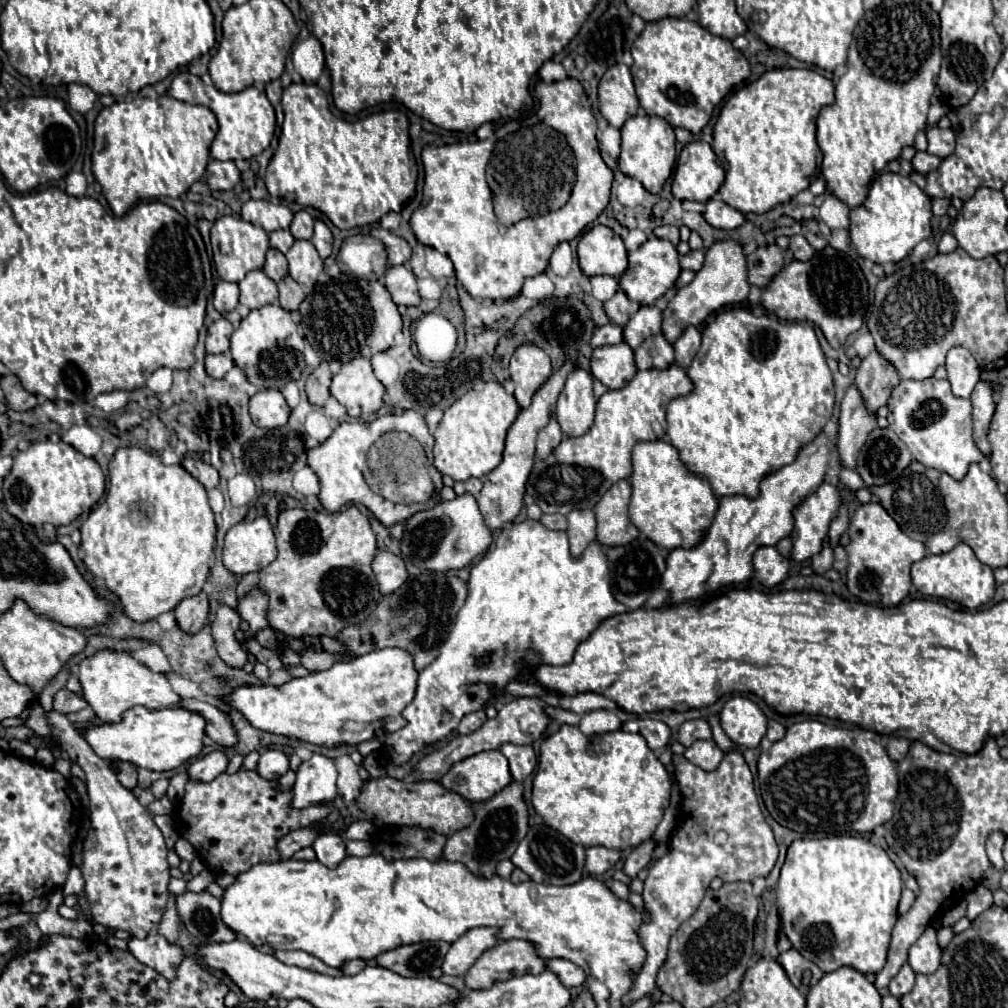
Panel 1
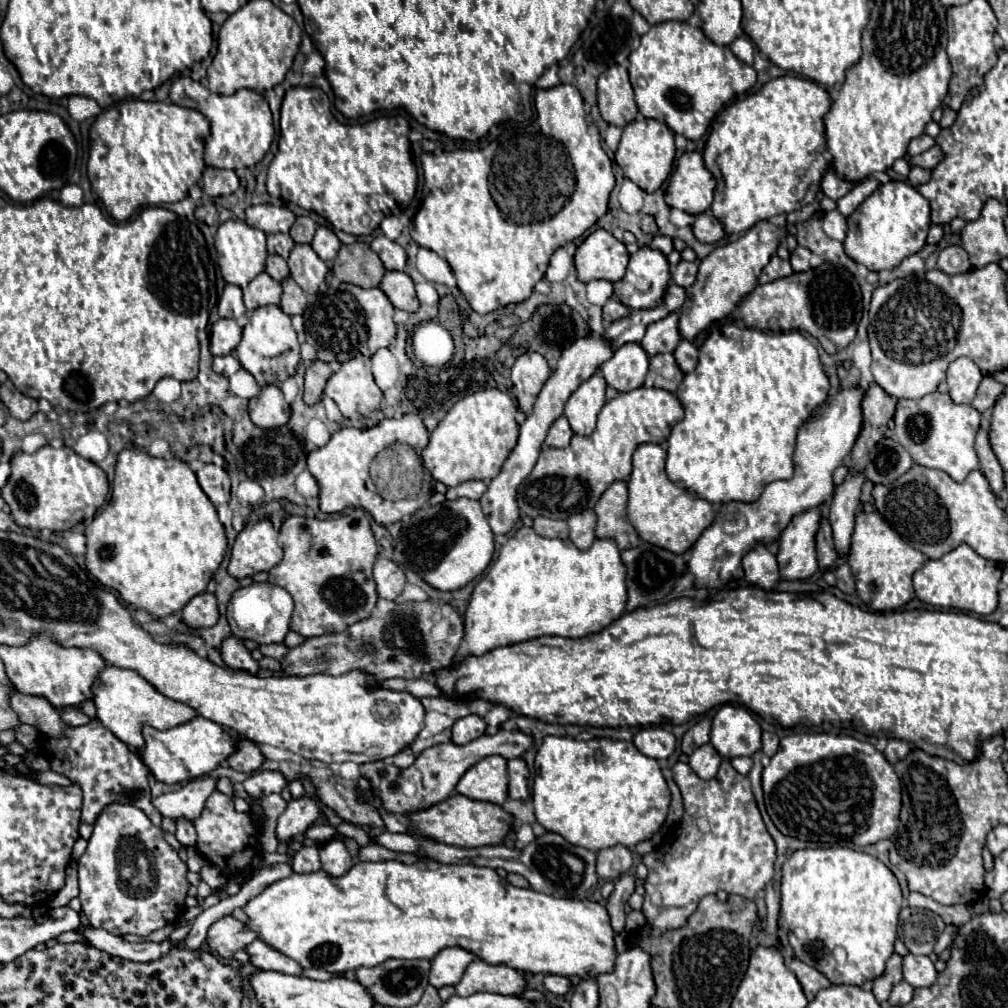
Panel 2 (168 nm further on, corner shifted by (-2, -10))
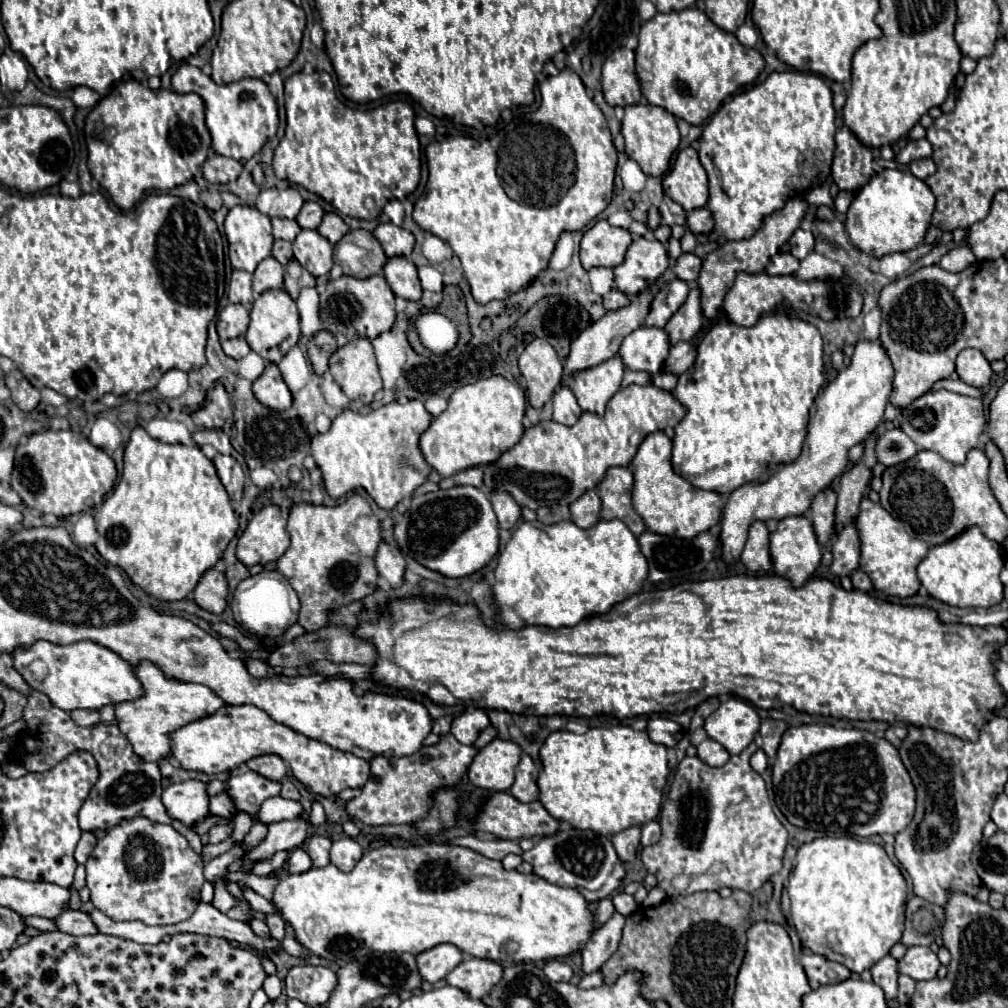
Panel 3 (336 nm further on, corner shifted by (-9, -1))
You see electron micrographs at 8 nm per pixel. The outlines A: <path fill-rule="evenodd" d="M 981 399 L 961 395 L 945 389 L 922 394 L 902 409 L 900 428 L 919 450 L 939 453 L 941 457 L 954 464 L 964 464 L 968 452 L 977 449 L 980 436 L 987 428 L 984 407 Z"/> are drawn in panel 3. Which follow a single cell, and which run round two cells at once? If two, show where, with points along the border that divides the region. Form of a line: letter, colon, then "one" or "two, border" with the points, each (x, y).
A: one

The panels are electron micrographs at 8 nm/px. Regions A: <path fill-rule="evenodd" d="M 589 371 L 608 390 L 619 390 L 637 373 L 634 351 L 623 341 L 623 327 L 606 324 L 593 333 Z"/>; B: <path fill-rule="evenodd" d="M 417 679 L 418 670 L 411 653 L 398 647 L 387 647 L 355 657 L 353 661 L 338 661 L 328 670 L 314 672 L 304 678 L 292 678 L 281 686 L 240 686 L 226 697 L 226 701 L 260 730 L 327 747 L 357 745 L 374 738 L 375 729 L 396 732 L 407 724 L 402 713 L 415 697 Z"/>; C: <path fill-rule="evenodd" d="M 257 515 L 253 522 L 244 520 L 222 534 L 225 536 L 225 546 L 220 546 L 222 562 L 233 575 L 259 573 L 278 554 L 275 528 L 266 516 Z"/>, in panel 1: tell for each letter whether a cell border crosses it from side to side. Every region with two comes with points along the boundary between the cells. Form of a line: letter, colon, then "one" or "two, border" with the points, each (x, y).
A: two, border (624, 341), (608, 345), (593, 349)
B: one
C: one

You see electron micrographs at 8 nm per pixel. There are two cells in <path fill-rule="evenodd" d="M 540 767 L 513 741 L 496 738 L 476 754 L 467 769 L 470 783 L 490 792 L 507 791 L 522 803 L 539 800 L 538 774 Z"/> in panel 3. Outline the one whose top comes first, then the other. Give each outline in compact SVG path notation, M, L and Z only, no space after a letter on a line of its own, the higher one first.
M496 738L476 754L467 769L470 783L490 792L509 792L523 751L513 741Z
M522 754L518 766L516 766L515 780L509 792L522 803L531 803L539 800L538 774L540 767L528 754Z

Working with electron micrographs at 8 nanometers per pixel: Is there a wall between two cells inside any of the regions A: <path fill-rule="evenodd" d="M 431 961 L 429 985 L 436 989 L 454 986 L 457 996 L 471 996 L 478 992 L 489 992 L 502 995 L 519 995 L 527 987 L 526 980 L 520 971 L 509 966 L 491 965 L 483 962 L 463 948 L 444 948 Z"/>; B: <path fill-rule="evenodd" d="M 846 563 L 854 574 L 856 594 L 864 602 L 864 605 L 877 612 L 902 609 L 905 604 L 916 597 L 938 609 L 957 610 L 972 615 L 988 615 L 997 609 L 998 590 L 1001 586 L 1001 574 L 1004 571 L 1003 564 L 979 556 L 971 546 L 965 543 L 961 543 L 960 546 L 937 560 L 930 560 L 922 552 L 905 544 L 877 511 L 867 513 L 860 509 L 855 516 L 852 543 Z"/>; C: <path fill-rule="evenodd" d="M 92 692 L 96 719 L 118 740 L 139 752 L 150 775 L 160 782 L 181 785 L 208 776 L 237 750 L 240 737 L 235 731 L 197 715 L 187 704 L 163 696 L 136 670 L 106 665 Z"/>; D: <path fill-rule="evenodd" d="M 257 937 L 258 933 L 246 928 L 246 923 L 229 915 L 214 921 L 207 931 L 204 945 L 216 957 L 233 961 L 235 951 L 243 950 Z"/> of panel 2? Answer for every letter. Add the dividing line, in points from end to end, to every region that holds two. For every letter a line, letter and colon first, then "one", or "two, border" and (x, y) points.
A: two, border (476, 957), (466, 966), (462, 976), (454, 986)
B: two, border (928, 559), (911, 576), (912, 588), (916, 596)
C: two, border (198, 715), (168, 729), (156, 729), (146, 724), (141, 730), (144, 745), (139, 752)
D: one

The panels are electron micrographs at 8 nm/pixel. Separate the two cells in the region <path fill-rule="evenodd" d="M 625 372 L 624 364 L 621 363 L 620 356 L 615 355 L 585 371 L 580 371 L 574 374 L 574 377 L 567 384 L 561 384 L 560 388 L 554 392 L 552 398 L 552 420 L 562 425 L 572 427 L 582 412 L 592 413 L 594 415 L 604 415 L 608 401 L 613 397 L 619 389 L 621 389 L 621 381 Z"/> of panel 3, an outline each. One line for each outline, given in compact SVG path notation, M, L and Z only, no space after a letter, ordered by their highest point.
M617 354L596 367L574 374L568 384L580 409L604 415L608 401L621 389L624 372L624 364Z
M561 384L552 398L552 420L562 425L572 427L582 415L582 409L576 402L569 384Z

